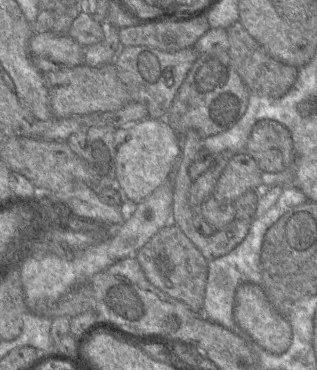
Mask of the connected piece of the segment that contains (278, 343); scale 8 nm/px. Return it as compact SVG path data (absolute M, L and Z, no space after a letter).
M244 282L237 287L233 317L237 325L269 353L282 354L289 348L292 341L290 324L273 308L260 285Z

